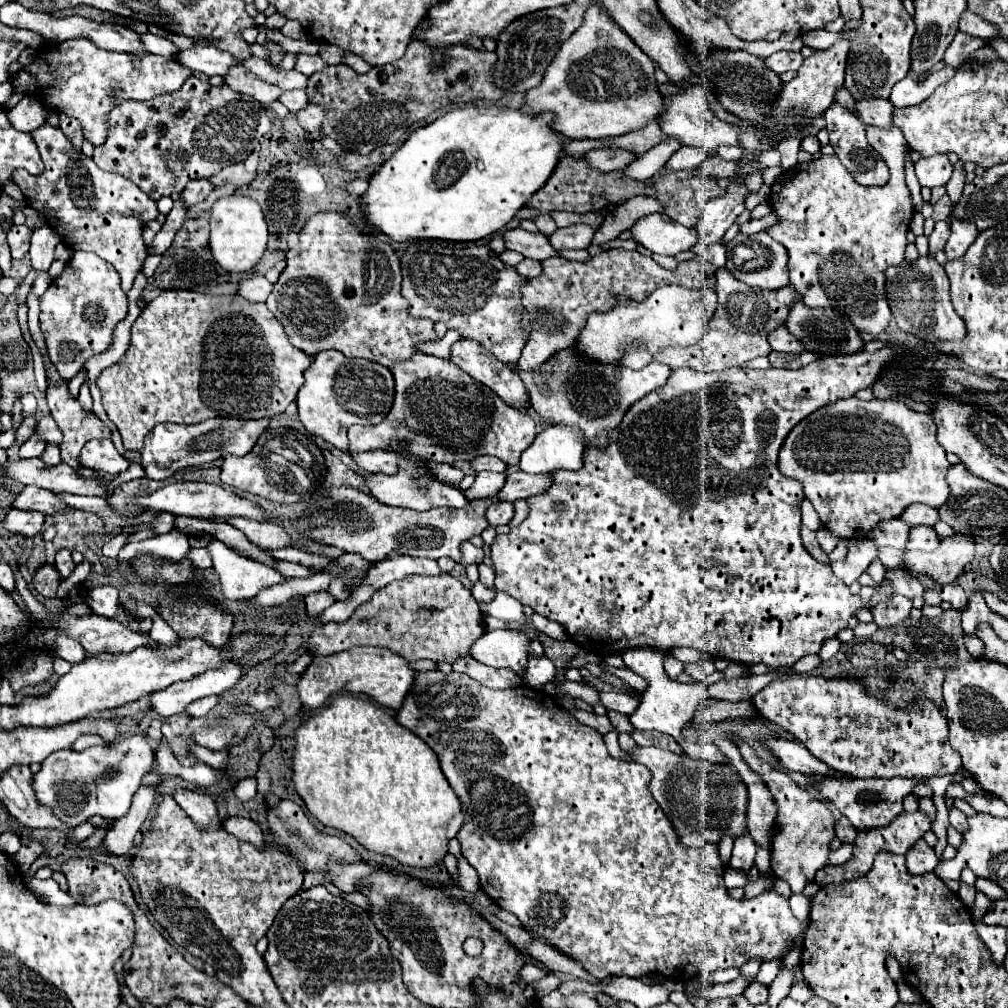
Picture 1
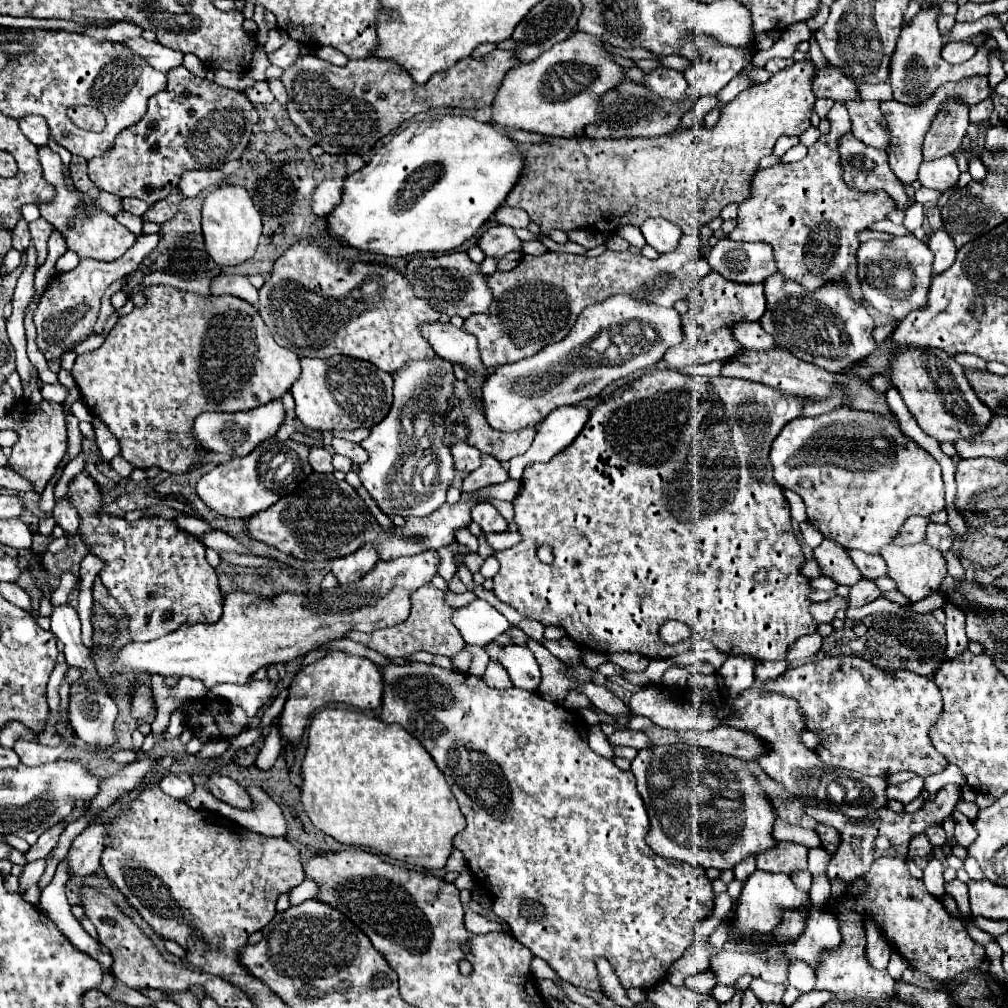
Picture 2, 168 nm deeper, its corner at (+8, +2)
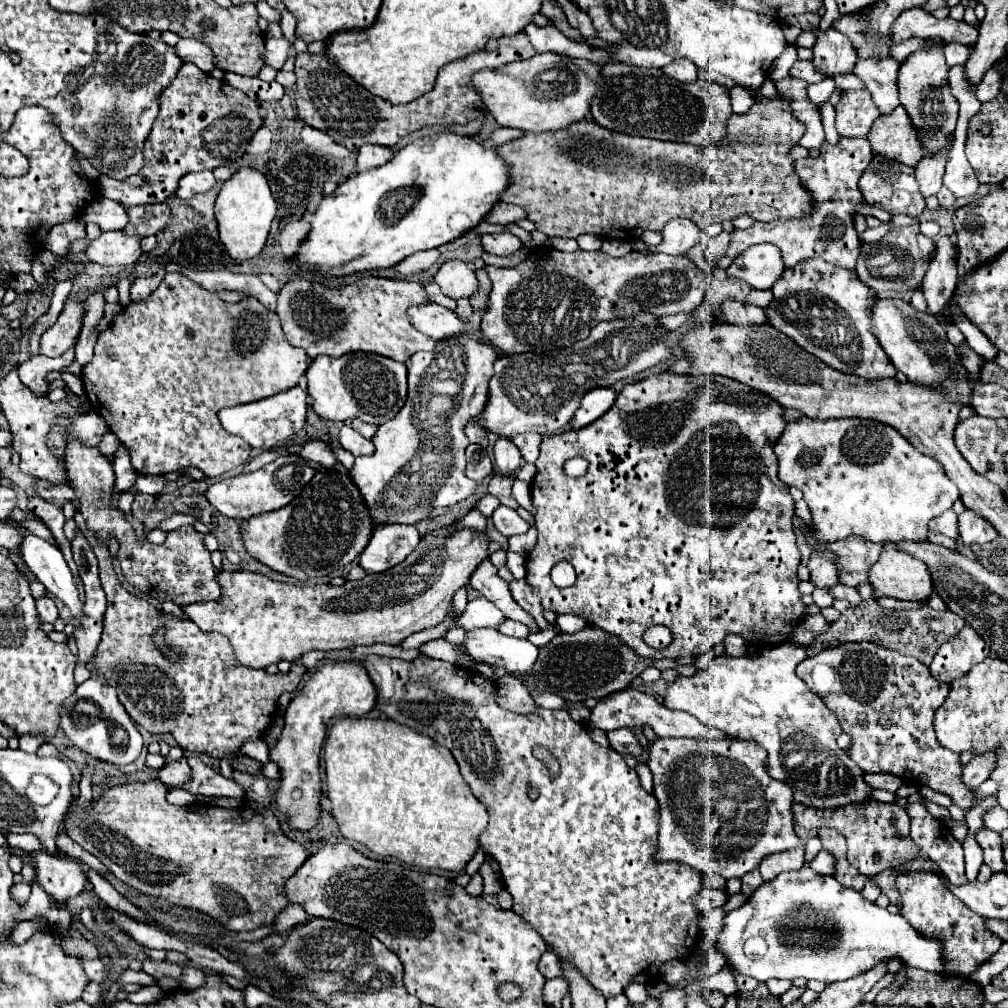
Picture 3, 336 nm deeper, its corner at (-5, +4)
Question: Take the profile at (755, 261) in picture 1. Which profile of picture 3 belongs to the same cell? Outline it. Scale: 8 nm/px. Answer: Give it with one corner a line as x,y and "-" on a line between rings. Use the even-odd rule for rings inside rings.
758,244
738,256
726,272
758,290
768,290
782,276
782,270
784,262
780,250
772,244

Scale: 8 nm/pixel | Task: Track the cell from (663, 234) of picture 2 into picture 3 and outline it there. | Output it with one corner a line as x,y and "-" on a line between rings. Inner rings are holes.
686,218
670,220
662,230
662,244
658,246
664,254
686,254
692,246
700,242
700,228

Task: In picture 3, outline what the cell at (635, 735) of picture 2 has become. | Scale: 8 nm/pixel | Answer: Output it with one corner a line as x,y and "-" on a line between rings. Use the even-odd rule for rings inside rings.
620,728
620,730
608,732
608,742
622,756
628,756
628,754
640,756
642,754
642,746
636,742
636,734
630,728

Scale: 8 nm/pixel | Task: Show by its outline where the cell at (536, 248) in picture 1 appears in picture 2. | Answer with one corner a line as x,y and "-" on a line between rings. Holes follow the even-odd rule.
495,226
495,228
487,228
483,232
483,236
479,238
479,248
493,258
501,258
509,252
521,252
521,240
517,238
515,230
511,226

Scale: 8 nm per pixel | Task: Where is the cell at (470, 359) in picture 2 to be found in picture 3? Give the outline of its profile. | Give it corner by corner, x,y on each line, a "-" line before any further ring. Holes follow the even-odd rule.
436,302
412,306
408,310
408,318
416,330
420,330
422,334
426,334
434,340
442,340
442,338
448,338
448,336
454,336
454,334
460,334
466,330
462,320
452,310
448,310

